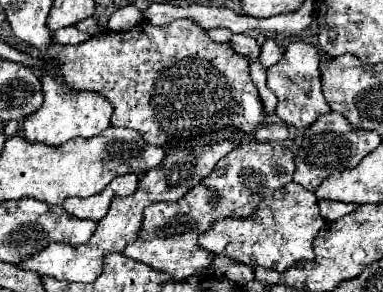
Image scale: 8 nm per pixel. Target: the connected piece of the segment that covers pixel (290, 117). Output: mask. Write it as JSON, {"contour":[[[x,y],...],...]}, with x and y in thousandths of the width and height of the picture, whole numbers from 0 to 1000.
{"contour":[[[775,140],[760,147],[744,168],[739,202],[697,236],[697,298],[723,325],[728,353],[723,353],[723,394],[734,401],[734,414],[744,414],[749,428],[770,428],[770,435],[802,435],[812,428],[833,394],[859,387],[859,360],[843,339],[838,318],[838,271],[833,271],[833,182],[817,154]]]}

